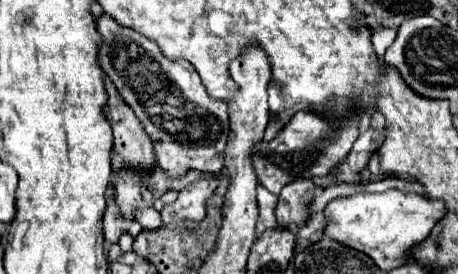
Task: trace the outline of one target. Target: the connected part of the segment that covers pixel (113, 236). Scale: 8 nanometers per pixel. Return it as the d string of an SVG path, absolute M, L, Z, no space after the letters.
M109 204L107 212L105 212L105 220L103 220L105 240L111 244L117 244L123 232L125 232L125 218L119 214L115 204Z

